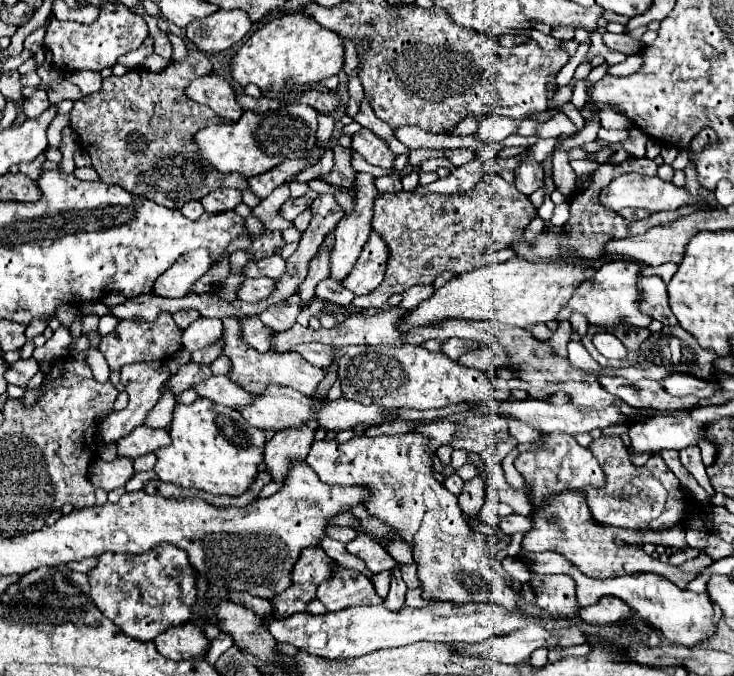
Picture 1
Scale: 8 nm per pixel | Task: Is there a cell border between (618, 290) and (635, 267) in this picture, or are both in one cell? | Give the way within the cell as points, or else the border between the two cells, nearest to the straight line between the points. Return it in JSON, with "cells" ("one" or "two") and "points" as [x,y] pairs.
{"cells":"one","points":[[623,278]]}

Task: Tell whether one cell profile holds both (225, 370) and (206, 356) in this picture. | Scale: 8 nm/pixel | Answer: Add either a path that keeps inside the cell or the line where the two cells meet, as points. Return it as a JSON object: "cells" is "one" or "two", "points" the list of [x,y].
{"cells":"two","points":[[210,365],[219,357],[219,354],[221,352]]}

